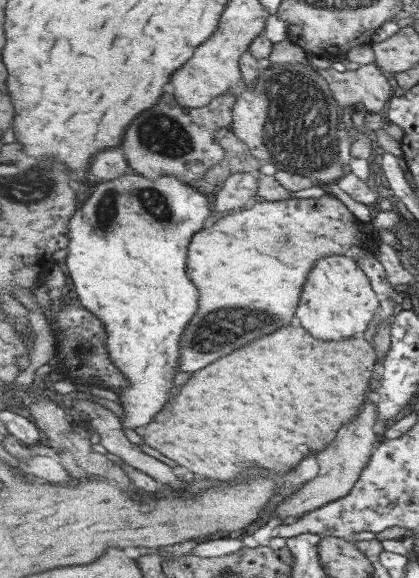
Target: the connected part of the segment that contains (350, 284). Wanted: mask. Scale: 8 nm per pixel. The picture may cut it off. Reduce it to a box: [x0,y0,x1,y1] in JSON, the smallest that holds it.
[297,256,379,341]

